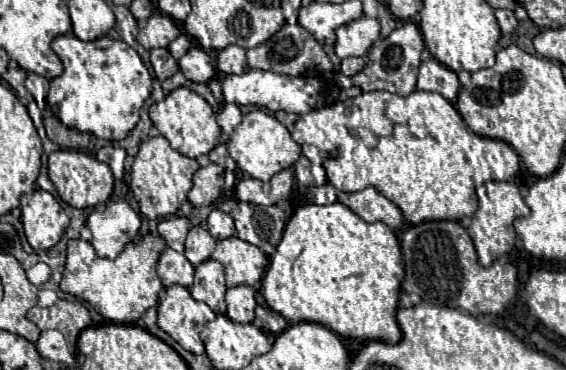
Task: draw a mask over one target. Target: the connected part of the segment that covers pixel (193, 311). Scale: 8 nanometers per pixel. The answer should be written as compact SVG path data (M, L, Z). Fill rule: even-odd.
M177 284L163 292L157 306L157 326L193 354L205 352L199 334L215 316L217 314L205 302L193 300L189 290Z

